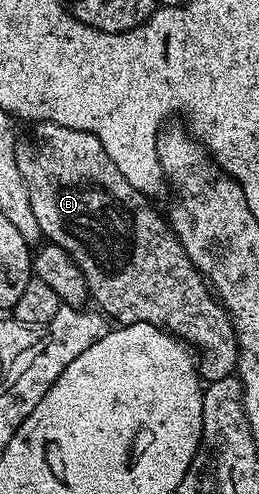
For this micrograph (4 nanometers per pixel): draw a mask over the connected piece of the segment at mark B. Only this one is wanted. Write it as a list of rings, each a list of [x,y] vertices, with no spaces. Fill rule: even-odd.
[[[43,122],[37,123],[33,128],[36,129],[29,134],[28,140],[21,139],[16,146],[18,170],[26,182],[30,208],[34,210],[34,218],[38,218],[41,237],[47,243],[56,244],[62,250],[66,250],[68,257],[78,266],[78,270],[82,270],[84,282],[88,286],[89,297],[93,301],[96,299],[97,305],[95,304],[95,307],[109,321],[115,322],[117,325],[123,326],[125,324],[137,324],[138,322],[153,324],[163,328],[171,336],[175,336],[177,340],[182,340],[185,344],[198,350],[198,371],[205,381],[233,375],[236,372],[236,363],[240,357],[240,347],[238,346],[238,338],[236,337],[230,314],[221,306],[215,292],[209,288],[208,281],[204,279],[204,275],[196,269],[194,262],[190,262],[190,254],[186,254],[186,250],[182,250],[182,242],[174,235],[171,224],[168,223],[162,212],[159,212],[152,205],[155,203],[138,190],[134,190],[134,186],[130,186],[130,182],[126,182],[126,178],[122,178],[122,173],[119,172],[118,166],[114,166],[114,161],[110,159],[110,154],[106,154],[106,146],[102,146],[102,142],[98,142],[98,138],[94,138],[94,134],[83,132],[82,130],[70,130],[70,126],[58,126],[57,124],[45,124]]]

